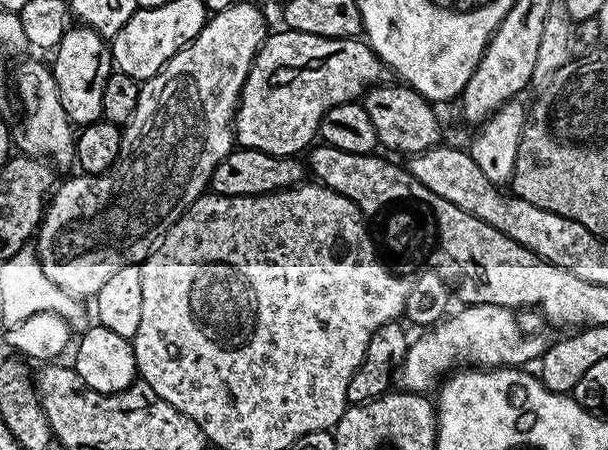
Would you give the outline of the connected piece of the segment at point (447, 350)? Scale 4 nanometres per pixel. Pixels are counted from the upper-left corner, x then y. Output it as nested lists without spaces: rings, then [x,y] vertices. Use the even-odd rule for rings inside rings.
[[[467,304],[462,308],[420,333],[423,335],[408,345],[397,375],[398,385],[400,382],[404,391],[426,395],[456,368],[523,368],[528,365],[526,362],[534,363],[543,357],[544,339],[540,335],[523,335],[517,328],[516,311],[493,304]]]

